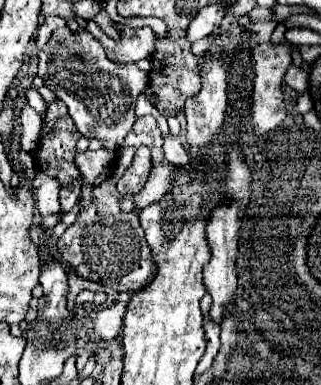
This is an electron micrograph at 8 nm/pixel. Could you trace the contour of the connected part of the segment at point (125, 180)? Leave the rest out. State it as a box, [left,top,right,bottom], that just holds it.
[117,157,149,195]

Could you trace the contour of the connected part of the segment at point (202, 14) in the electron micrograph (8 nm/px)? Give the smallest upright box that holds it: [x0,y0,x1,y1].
[187,5,223,43]

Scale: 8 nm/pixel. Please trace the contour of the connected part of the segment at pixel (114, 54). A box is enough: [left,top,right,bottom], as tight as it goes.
[105,23,155,63]

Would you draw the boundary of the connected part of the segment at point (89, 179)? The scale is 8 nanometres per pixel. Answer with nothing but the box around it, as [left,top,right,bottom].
[75,149,113,207]

